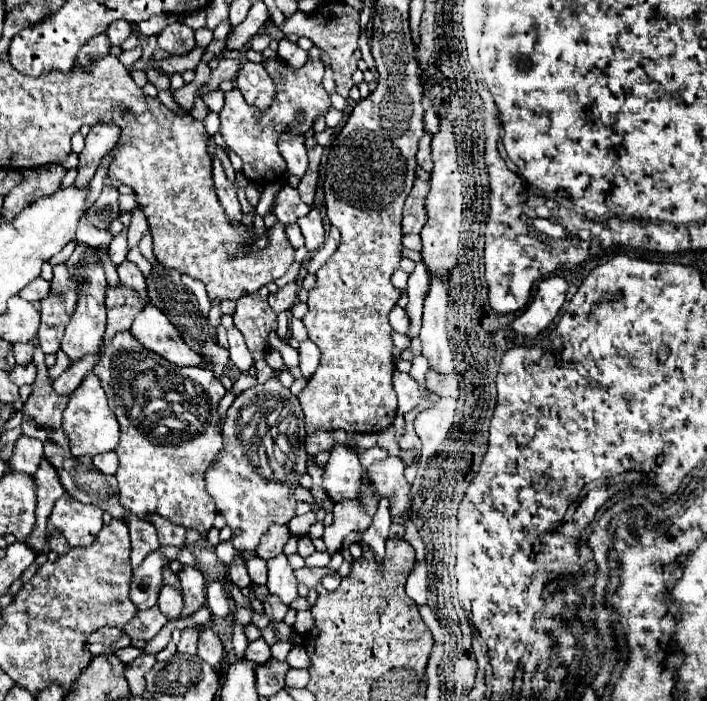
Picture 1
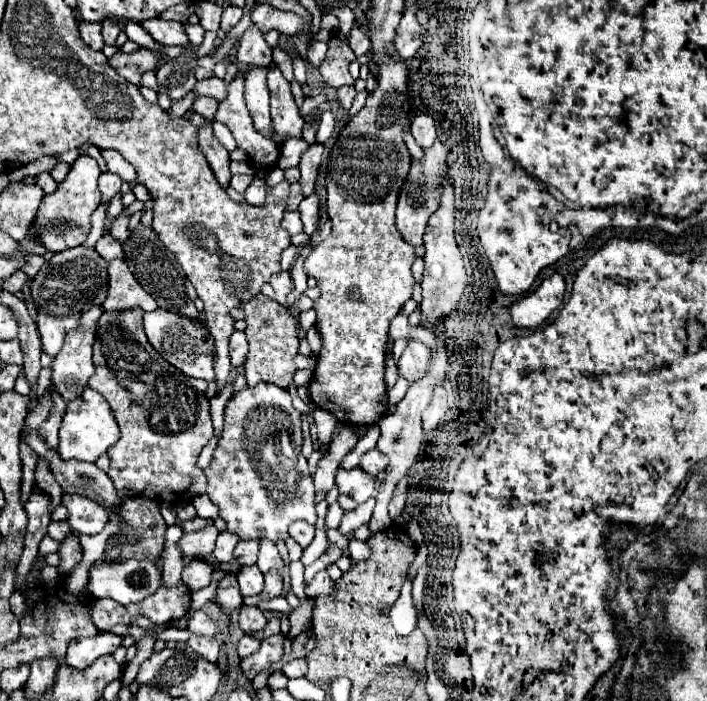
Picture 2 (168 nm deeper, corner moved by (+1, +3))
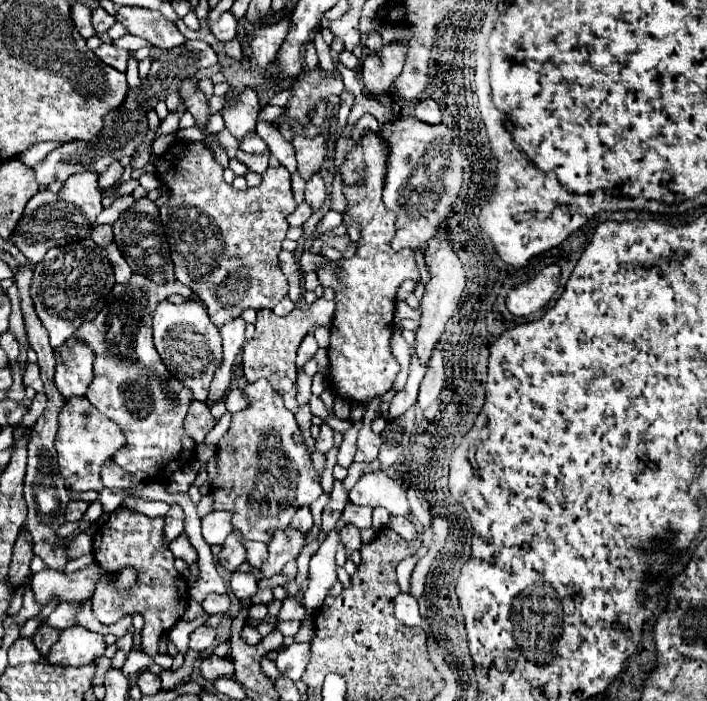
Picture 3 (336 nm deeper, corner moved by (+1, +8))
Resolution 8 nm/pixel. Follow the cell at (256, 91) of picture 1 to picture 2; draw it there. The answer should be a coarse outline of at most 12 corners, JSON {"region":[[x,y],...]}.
{"region":[[267,68],[245,74],[245,102],[261,134],[273,136]]}

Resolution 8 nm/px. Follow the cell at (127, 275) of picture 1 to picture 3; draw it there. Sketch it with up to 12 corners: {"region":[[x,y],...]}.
{"region":[[95,225],[91,239],[99,247],[113,241],[111,225]]}

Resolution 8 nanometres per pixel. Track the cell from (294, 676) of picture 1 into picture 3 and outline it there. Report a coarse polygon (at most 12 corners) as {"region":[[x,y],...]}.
{"region":[[309,643],[285,647],[275,661],[293,681],[309,663]]}

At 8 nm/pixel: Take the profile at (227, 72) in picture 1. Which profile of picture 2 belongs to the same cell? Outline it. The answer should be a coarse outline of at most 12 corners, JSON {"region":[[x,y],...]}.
{"region":[[257,26],[239,40],[237,62],[269,66],[271,48]]}

